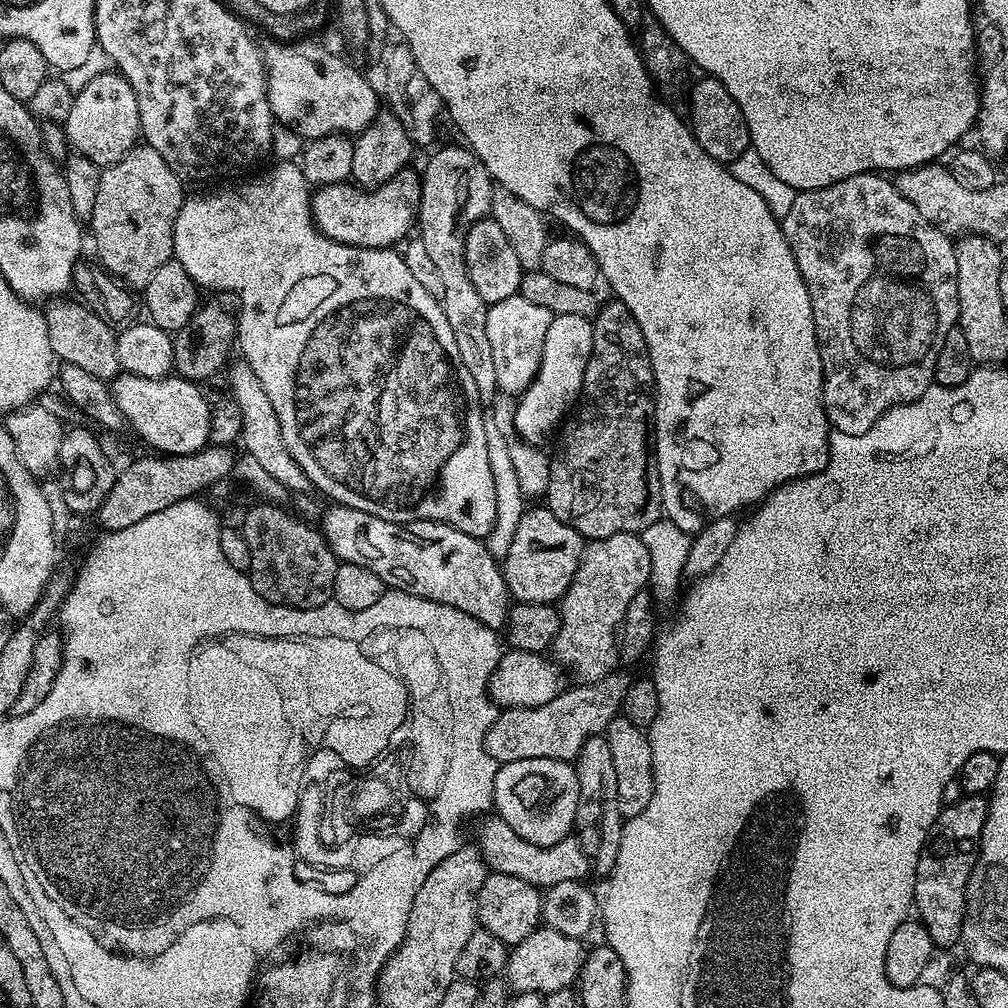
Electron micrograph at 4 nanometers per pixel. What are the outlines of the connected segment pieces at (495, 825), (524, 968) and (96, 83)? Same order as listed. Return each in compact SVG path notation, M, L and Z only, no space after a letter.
M484 814L479 817L478 823L480 825L476 828L474 844L480 849L480 857L491 871L510 874L510 878L522 878L522 882L530 882L541 890L558 886L558 882L585 879L586 857L580 849L579 840L569 838L549 848L539 848L537 844L526 842L518 834L514 834L514 830L510 830L501 816Z
M547 926L537 928L530 938L518 942L508 953L506 983L516 994L547 994L573 987L584 965L586 948L577 937L558 934Z
M119 71L101 72L73 95L70 114L64 119L63 127L69 145L100 169L118 162L129 150L137 147L141 139L138 102L132 92L132 83Z

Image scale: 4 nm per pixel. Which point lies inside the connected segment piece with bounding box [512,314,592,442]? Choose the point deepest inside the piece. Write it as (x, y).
(568, 346)

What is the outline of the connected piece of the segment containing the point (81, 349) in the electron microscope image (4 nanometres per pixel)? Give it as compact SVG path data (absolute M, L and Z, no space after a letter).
M68 298L49 299L43 309L53 357L60 362L82 366L82 370L94 378L111 381L121 371L113 325L79 299L64 299Z

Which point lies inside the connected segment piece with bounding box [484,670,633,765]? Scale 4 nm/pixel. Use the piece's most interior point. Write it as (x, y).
(558, 729)

